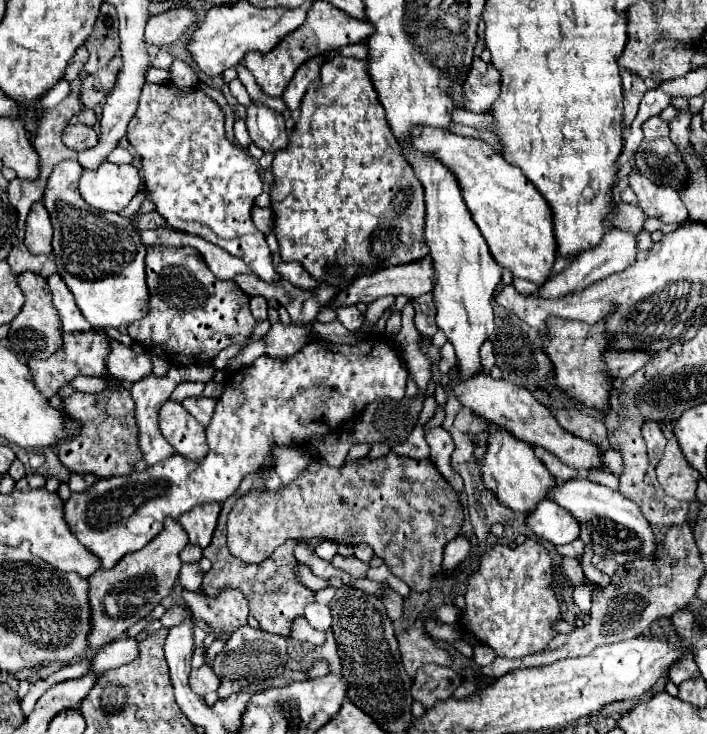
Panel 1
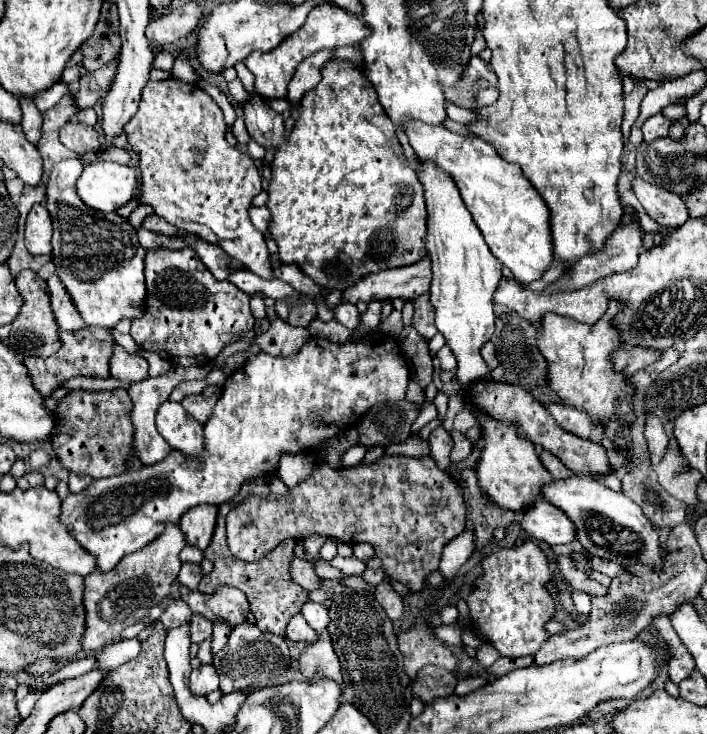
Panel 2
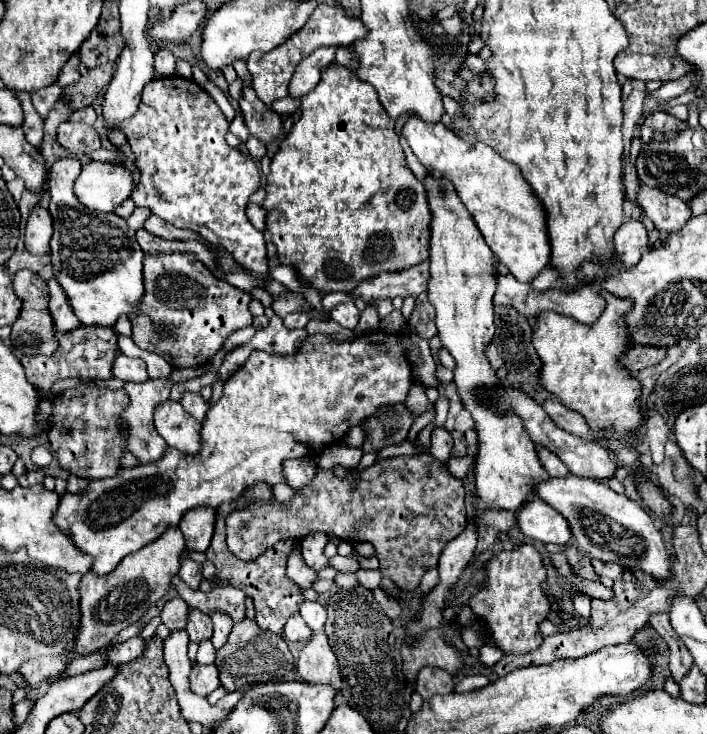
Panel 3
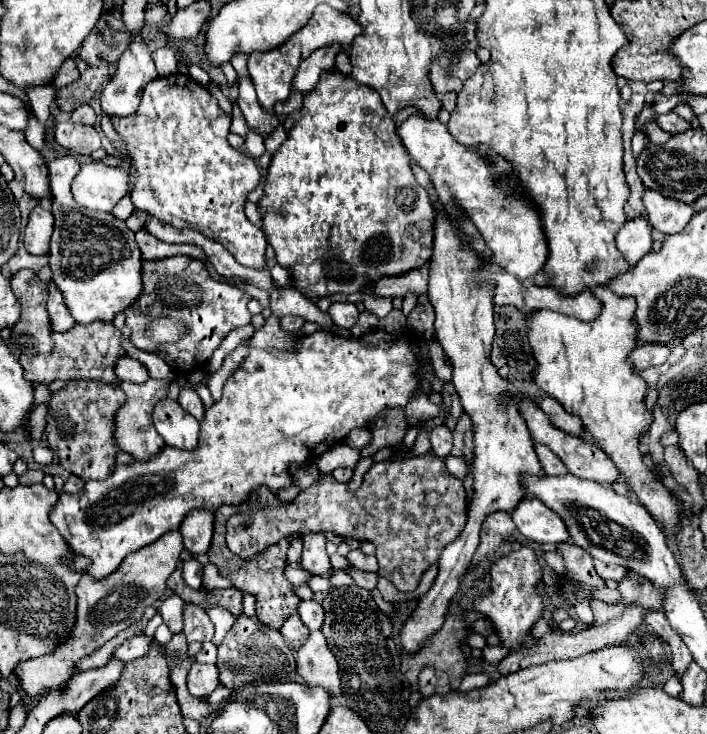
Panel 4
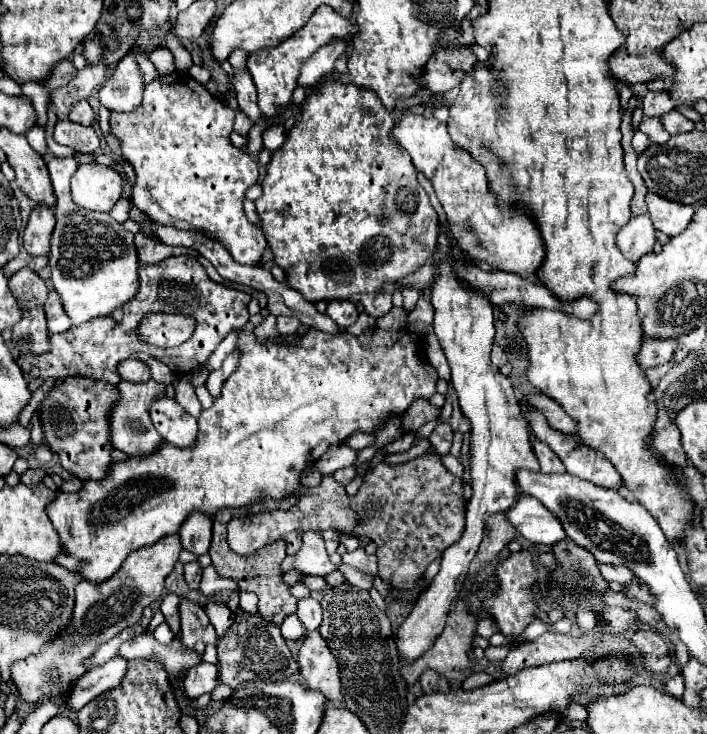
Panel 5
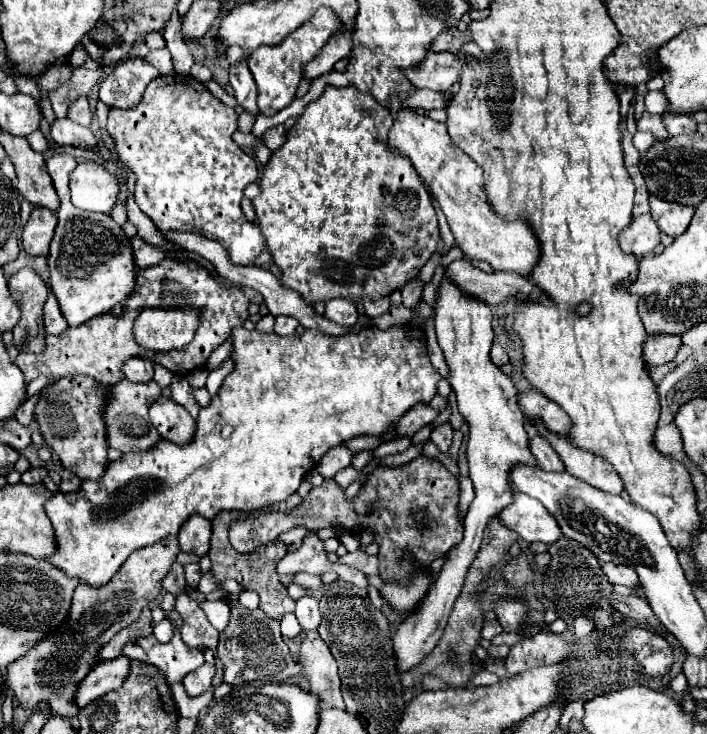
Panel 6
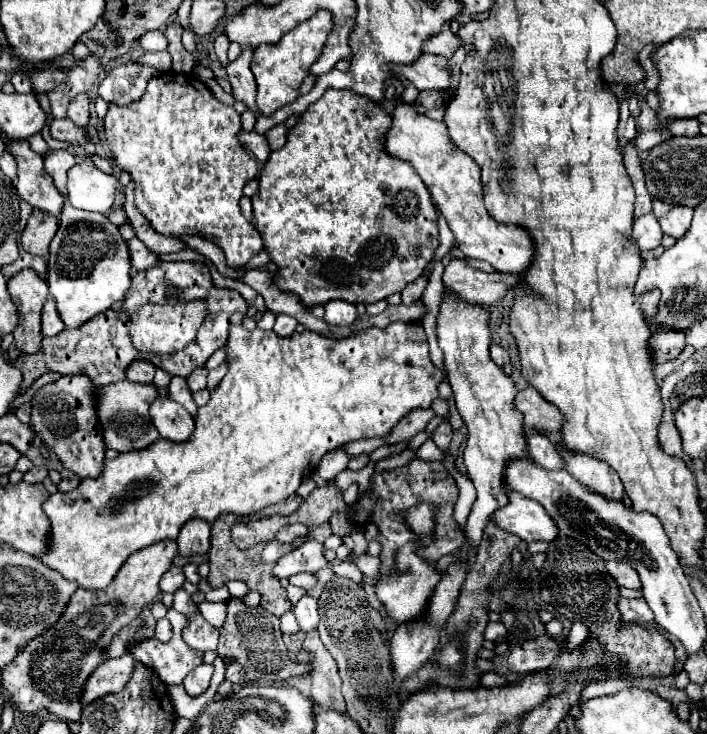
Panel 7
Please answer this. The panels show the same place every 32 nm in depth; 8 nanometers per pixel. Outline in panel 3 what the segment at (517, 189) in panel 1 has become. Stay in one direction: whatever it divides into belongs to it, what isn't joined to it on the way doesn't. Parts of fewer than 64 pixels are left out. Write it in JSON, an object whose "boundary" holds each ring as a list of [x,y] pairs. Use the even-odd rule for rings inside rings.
{"boundary":[[[412,116],[406,120],[402,136],[436,182],[452,182],[456,194],[500,264],[504,264],[516,280],[532,282],[550,262],[550,242],[544,222],[546,214],[540,200],[536,200],[534,192],[520,176],[520,170],[514,168],[512,162],[500,158],[490,146],[460,140],[442,122],[424,122],[422,118]]]}

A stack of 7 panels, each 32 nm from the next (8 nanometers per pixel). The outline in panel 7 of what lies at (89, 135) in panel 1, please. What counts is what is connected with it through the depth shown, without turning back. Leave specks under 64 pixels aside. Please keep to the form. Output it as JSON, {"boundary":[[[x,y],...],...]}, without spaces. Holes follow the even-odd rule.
{"boundary":[[[62,118],[62,120],[52,120],[50,122],[50,136],[54,140],[70,140],[70,142],[82,142],[88,134],[86,128],[80,128],[76,124],[72,124],[72,120]]]}

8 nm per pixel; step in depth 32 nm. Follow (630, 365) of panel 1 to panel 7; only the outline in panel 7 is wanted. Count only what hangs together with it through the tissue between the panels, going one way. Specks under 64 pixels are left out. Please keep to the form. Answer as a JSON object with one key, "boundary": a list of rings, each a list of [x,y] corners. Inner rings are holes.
{"boundary":[[[660,326],[660,328],[654,328],[654,330],[656,330],[652,334],[654,364],[662,364],[662,362],[678,358],[678,354],[686,346],[686,330],[670,328],[670,326]]]}

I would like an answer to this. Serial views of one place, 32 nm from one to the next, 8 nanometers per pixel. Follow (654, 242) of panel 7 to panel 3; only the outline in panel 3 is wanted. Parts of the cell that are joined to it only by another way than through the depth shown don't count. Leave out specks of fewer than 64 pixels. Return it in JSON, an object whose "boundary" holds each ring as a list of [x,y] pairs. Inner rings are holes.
{"boundary":[[[626,220],[616,236],[614,236],[614,246],[620,256],[616,256],[616,264],[620,270],[634,268],[636,262],[640,262],[642,254],[650,250],[650,240],[648,240],[648,230],[642,224],[642,220]]]}

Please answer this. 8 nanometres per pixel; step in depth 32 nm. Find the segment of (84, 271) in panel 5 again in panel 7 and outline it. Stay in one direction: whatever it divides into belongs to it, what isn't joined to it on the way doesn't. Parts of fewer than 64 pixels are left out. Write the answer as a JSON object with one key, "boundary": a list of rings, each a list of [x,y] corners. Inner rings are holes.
{"boundary":[[[48,150],[44,154],[44,168],[46,172],[54,178],[56,188],[62,190],[62,194],[66,194],[66,172],[76,164],[76,158],[68,152],[68,150]],[[66,202],[58,220],[60,228],[50,244],[48,256],[48,286],[64,326],[78,328],[122,300],[128,292],[128,244],[104,214],[76,210]]]}

